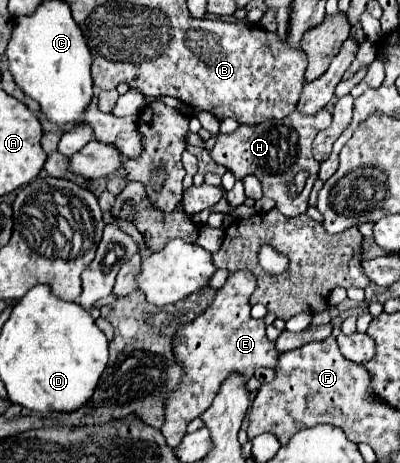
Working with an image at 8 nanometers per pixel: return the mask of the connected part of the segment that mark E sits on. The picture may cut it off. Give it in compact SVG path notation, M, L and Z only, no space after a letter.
M234 271L228 275L224 287L216 293L210 307L176 333L174 353L182 361L184 379L178 391L170 395L170 401L166 401L166 423L160 429L170 447L178 447L186 435L188 423L210 407L226 375L238 371L250 379L258 367L278 367L280 353L276 351L274 341L266 337L264 321L250 315L250 295L254 289L256 279L250 271Z

